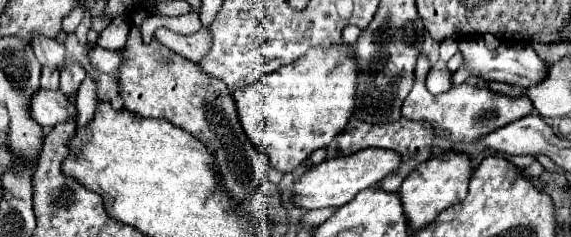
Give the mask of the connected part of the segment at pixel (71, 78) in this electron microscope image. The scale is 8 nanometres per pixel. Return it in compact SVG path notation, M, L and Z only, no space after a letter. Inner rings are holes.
M66 65L62 71L60 71L60 91L64 97L72 97L78 93L82 81L86 79L86 73L80 65Z

